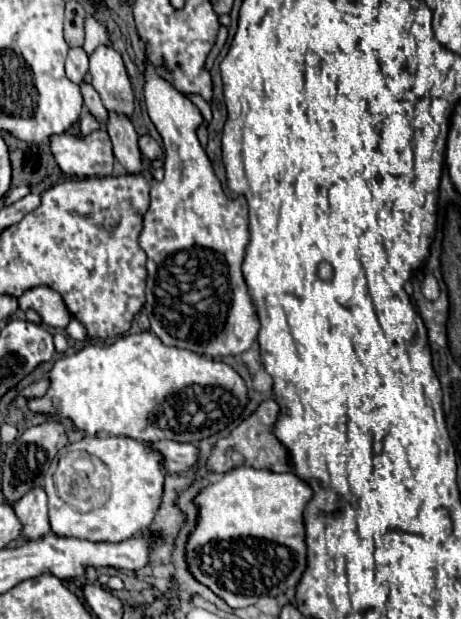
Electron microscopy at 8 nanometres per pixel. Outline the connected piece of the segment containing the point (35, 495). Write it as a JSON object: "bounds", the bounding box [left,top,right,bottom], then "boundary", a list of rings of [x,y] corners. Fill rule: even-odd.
{"bounds":[16,486,50,540],"boundary":[[[34,486],[30,492],[26,492],[16,504],[16,514],[22,522],[22,538],[34,540],[50,532],[48,522],[48,498],[42,486]]]}

